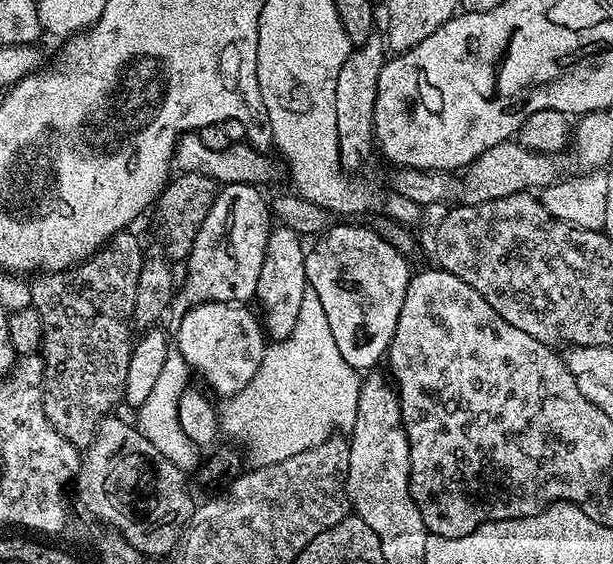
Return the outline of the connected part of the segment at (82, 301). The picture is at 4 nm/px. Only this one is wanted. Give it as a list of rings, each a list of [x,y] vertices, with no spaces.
[[[132,230],[119,232],[117,236],[111,236],[105,242],[103,248],[99,248],[93,256],[89,256],[87,260],[83,260],[80,264],[75,264],[73,268],[63,268],[60,272],[44,272],[37,275],[31,281],[32,305],[40,315],[42,322],[42,334],[44,335],[44,343],[42,345],[42,355],[44,358],[44,393],[42,394],[42,406],[46,418],[50,422],[50,426],[54,426],[54,430],[58,430],[58,434],[62,434],[62,438],[66,438],[66,442],[70,442],[78,449],[85,449],[96,436],[96,427],[100,425],[100,421],[109,415],[116,407],[121,407],[124,391],[126,390],[126,370],[130,366],[130,354],[132,353],[132,345],[134,343],[134,325],[132,323],[132,315],[134,314],[134,300],[138,289],[139,272],[143,268],[143,262],[146,257],[145,249],[140,249],[140,240],[132,233]]]

